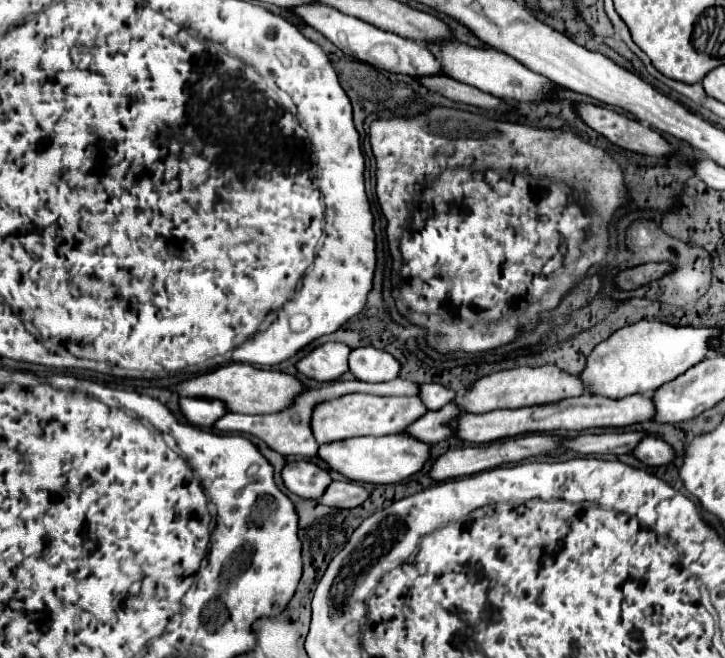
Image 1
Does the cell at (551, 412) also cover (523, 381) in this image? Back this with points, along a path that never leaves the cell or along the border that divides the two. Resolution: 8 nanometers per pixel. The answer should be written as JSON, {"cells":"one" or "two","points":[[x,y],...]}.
{"cells":"two","points":[[466,413],[483,414],[494,410],[515,410],[521,407],[539,406],[543,403],[560,402],[561,399],[573,398],[576,396],[586,394]]}

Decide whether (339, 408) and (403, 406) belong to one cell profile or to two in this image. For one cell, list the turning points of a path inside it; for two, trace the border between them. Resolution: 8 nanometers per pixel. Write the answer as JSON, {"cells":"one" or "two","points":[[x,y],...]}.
{"cells":"one","points":[[366,423],[385,415]]}

